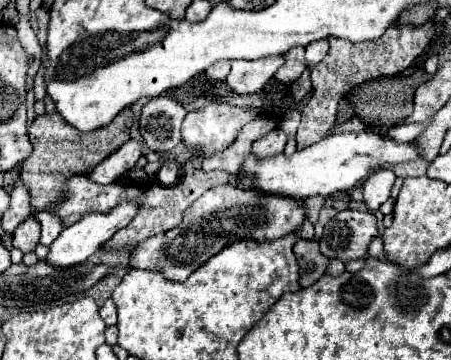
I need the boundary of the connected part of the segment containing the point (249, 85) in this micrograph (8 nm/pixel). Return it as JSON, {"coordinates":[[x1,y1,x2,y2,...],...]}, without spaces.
{"coordinates":[[283,55,265,57,257,61,237,59,233,61,231,73,227,75,227,83,235,93,255,93,261,91,277,73,277,69,285,63]]}

